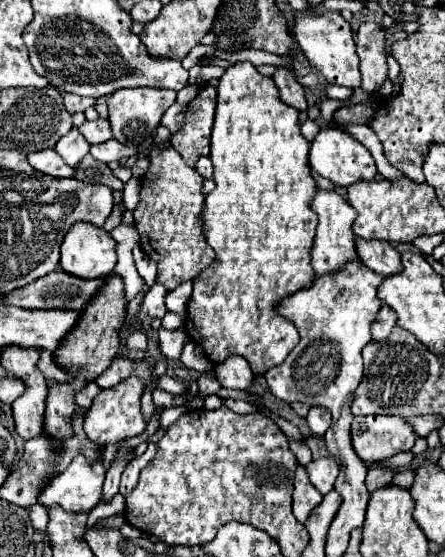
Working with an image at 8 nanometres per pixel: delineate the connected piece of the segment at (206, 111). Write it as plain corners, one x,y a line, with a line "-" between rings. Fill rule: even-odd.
203,87
199,95
185,109
185,125
171,137
171,145
183,157
189,167
197,165
197,159
209,155
209,137
215,113
215,87

